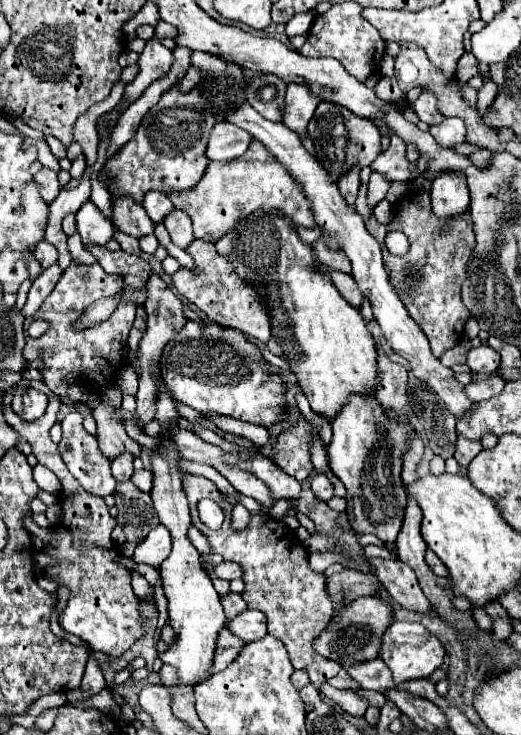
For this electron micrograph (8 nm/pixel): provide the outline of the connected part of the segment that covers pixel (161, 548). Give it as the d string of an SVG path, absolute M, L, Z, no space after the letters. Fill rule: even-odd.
M160 523L158 527L154 527L148 537L136 547L134 551L134 561L136 563L148 563L152 567L158 567L166 555L170 553L170 533L168 529Z

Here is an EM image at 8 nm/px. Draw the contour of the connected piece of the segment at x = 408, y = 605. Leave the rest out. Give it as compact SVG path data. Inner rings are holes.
M370 559L374 565L374 573L386 591L396 599L404 609L414 613L430 613L432 605L428 603L424 591L418 585L416 573L404 565L402 561L386 561L386 559Z

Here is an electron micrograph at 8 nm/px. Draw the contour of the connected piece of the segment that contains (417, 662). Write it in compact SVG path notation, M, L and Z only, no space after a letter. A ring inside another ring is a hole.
M394 621L384 633L384 641L380 649L380 659L386 661L396 683L430 677L442 665L444 655L446 651L440 639L434 633L430 633L424 625L412 623L412 621Z

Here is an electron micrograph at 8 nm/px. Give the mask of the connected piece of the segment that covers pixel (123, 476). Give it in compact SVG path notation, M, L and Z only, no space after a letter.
M120 453L114 461L112 461L112 475L116 477L116 481L126 481L132 477L132 453Z

